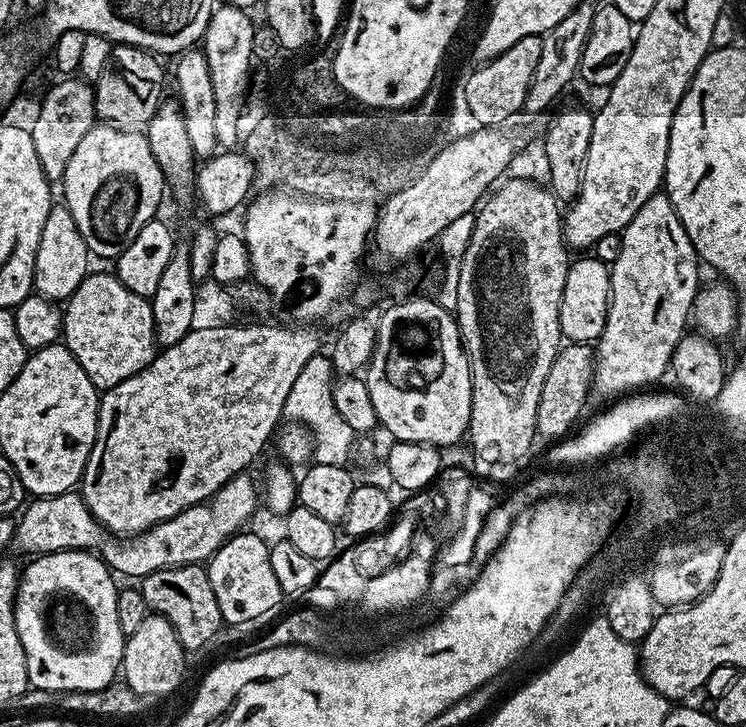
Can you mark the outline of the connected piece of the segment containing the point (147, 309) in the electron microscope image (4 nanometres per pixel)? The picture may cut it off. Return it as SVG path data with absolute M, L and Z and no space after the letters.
M93 271L74 290L74 294L63 305L64 330L62 343L65 348L78 358L78 366L86 370L86 378L94 382L97 390L107 390L118 386L118 382L126 382L134 374L138 374L156 357L158 345L154 334L154 314L147 296L134 294L134 290L126 290L122 282L111 271Z

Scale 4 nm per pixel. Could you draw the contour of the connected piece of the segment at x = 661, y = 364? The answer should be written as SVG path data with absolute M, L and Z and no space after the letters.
M657 194L648 199L642 206L642 210L638 210L638 214L634 214L634 218L624 228L620 236L620 253L618 258L610 265L610 275L612 277L612 294L608 298L608 317L606 318L606 326L602 330L599 340L594 344L594 367L592 369L592 383L595 391L600 391L604 396L616 396L619 392L622 394L632 394L637 390L647 389L647 384L652 384L660 375L668 372L668 363L674 354L674 346L679 342L680 337L685 335L686 328L684 323L689 323L692 315L692 303L696 297L698 289L701 287L700 268L698 257L694 246L690 242L690 238L686 234L686 230L682 226L682 222L678 218L678 214L674 210L674 206L670 202L670 198L666 194Z

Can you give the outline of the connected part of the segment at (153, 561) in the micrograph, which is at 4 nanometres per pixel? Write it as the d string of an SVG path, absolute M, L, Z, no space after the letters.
M248 474L231 476L207 502L190 506L174 514L174 518L158 522L145 532L127 538L103 528L96 521L96 516L90 514L79 491L41 496L31 502L33 504L29 503L16 520L15 550L32 552L28 554L95 550L113 573L143 578L158 570L181 568L187 564L203 565L211 560L217 550L241 531L247 525L244 523L255 514L256 504L258 508L258 484Z

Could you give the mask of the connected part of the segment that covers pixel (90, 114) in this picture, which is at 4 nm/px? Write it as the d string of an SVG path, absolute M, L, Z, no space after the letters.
M60 78L45 94L36 117L30 123L30 131L34 138L34 151L38 153L38 162L42 162L42 170L50 182L63 181L74 149L96 123L96 94L89 81L83 78Z

